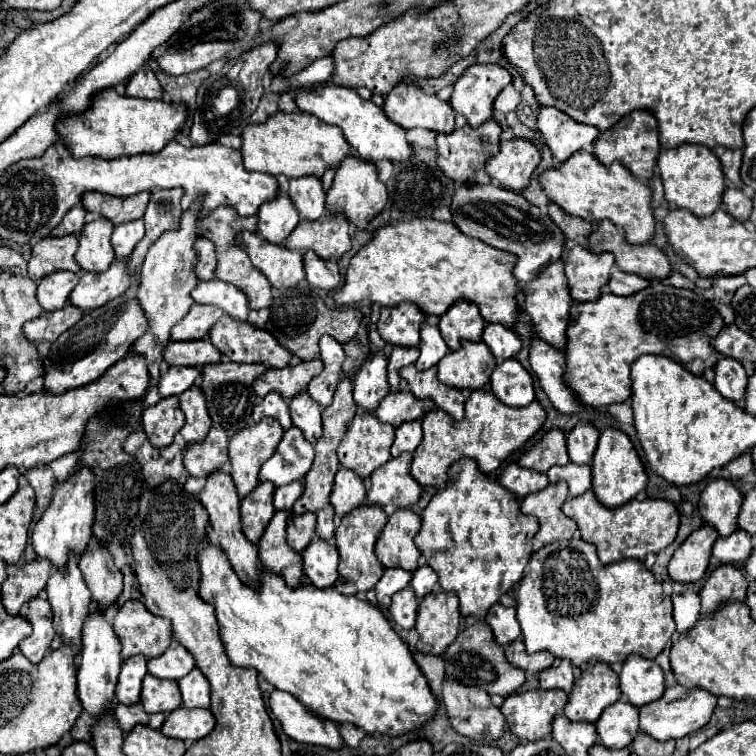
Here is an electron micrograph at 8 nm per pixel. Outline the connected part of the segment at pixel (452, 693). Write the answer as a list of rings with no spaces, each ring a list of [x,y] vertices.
[[[446,677],[442,683],[442,699],[444,699],[446,711],[448,711],[450,723],[460,735],[466,735],[476,741],[484,741],[484,739],[492,741],[504,733],[504,715],[500,713],[498,707],[494,707],[490,695],[484,693],[484,689],[466,687],[464,683],[460,683],[452,677]]]

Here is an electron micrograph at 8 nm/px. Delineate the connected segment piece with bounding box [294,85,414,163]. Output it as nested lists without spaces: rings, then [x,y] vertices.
[[[320,85],[320,87],[312,87],[312,89],[300,89],[296,93],[294,101],[302,111],[316,115],[318,119],[322,119],[330,125],[340,127],[346,141],[352,145],[352,149],[364,161],[378,163],[378,161],[386,159],[390,163],[400,163],[400,161],[414,157],[414,149],[406,141],[406,131],[402,127],[398,127],[396,123],[392,123],[386,117],[386,113],[380,107],[376,107],[372,101],[360,99],[354,89],[338,87],[338,85]]]

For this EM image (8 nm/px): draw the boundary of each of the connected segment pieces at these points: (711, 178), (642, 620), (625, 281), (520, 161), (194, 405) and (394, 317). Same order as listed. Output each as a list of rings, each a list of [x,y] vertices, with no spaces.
[[[680,145],[666,149],[658,157],[658,169],[664,183],[664,195],[670,205],[684,207],[696,217],[708,217],[722,205],[724,195],[724,173],[718,157],[706,145]]]
[[[582,539],[554,541],[536,551],[518,585],[516,599],[518,623],[522,627],[526,651],[550,651],[558,659],[570,659],[574,667],[584,667],[596,661],[608,665],[624,663],[628,655],[656,659],[676,631],[676,623],[672,619],[672,601],[642,561],[624,559],[602,567],[596,547]]]
[[[614,269],[612,271],[610,283],[608,283],[608,287],[610,287],[610,291],[614,295],[624,295],[624,297],[626,295],[634,295],[634,293],[642,291],[648,285],[650,285],[648,279],[642,279],[642,277],[634,275],[634,273],[624,273],[620,269]]]
[[[526,139],[500,143],[500,153],[486,165],[486,173],[510,191],[522,191],[530,185],[530,177],[540,163],[540,151]]]
[[[190,387],[186,393],[182,393],[180,407],[186,415],[186,423],[180,435],[184,437],[186,443],[200,443],[212,427],[206,401],[204,401],[204,393],[200,391],[200,387]]]
[[[400,303],[396,307],[382,307],[378,331],[386,343],[398,347],[416,347],[420,341],[420,329],[426,315],[412,303]]]

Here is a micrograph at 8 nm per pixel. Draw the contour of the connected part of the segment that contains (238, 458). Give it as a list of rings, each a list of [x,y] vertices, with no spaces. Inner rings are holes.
[[[264,417],[260,423],[230,437],[230,475],[240,497],[246,497],[258,485],[258,471],[274,453],[282,433],[276,419]]]

